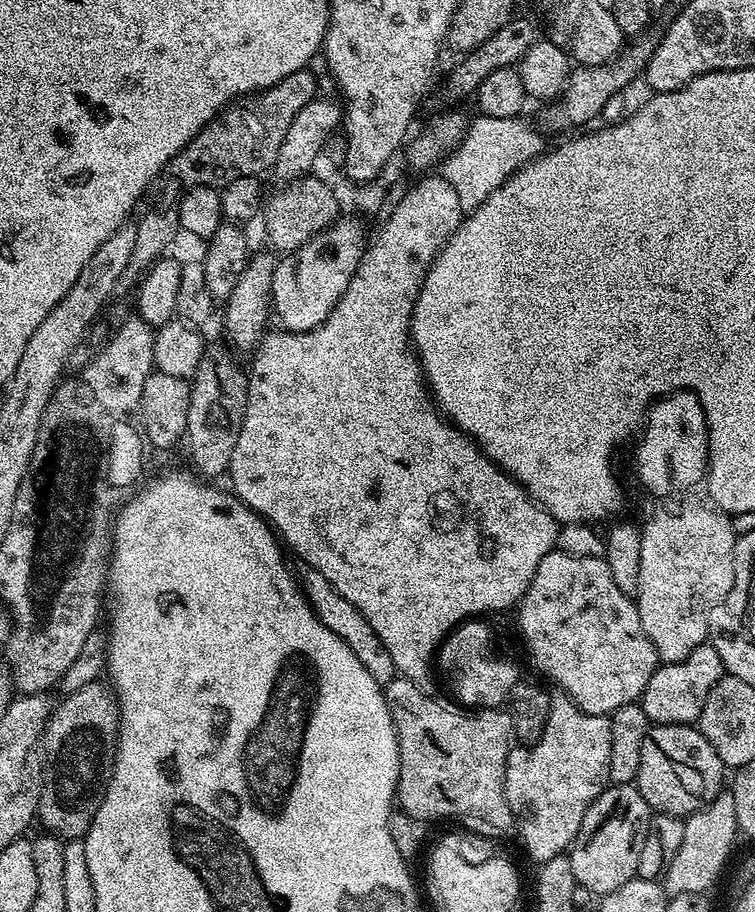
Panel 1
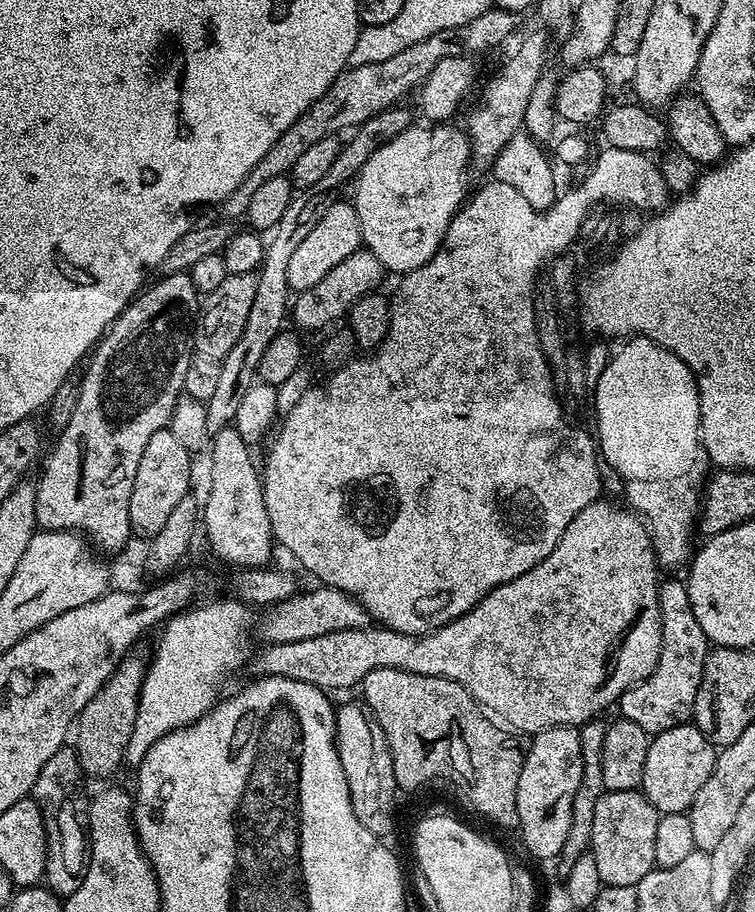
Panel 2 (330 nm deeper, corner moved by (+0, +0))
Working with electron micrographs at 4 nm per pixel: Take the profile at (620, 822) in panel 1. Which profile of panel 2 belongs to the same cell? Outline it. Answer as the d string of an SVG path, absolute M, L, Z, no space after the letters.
M605 790L594 806L592 823L592 863L598 866L601 885L636 887L636 883L656 867L654 837L661 813L644 797L643 791Z

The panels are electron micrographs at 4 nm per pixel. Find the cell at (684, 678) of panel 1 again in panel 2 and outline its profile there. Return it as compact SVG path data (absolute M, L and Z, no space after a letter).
M665 579L660 585L658 602L662 630L658 662L648 677L625 690L618 701L619 715L635 722L637 726L642 726L642 730L646 730L649 737L657 736L666 730L674 730L693 719L694 702L698 698L702 670L706 666L710 651L710 641L706 638L702 626L698 626L698 618L694 618L688 586L683 579Z

